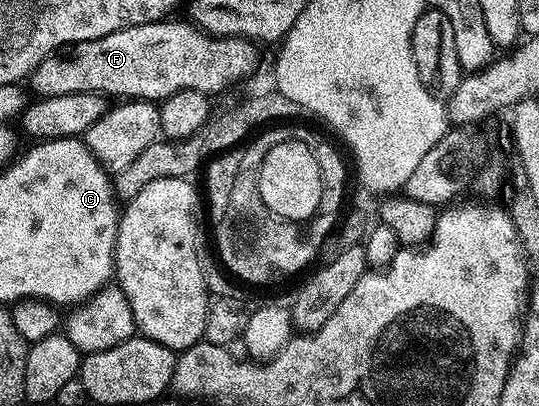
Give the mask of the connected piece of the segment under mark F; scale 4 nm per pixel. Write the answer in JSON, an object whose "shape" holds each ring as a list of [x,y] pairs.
{"shape":[[[160,20],[126,26],[124,30],[109,32],[109,36],[101,36],[97,40],[76,42],[66,51],[50,54],[29,75],[29,90],[32,95],[69,96],[70,94],[85,93],[106,96],[111,100],[146,100],[158,103],[164,98],[173,96],[173,92],[196,90],[208,96],[216,96],[226,86],[253,73],[259,66],[259,54],[254,45],[241,38],[217,38],[203,33],[198,26],[190,21],[171,22]]]}

